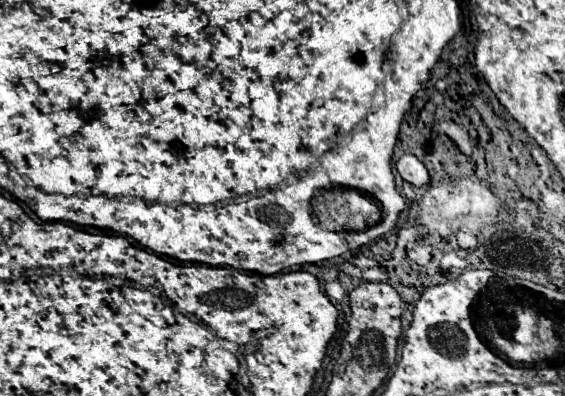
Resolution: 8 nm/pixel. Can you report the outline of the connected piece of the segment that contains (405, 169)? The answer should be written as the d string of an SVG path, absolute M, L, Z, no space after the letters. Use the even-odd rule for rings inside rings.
M404 154L396 162L396 170L400 172L400 176L406 182L410 182L414 186L426 186L430 182L430 174L428 174L426 166L414 154Z

